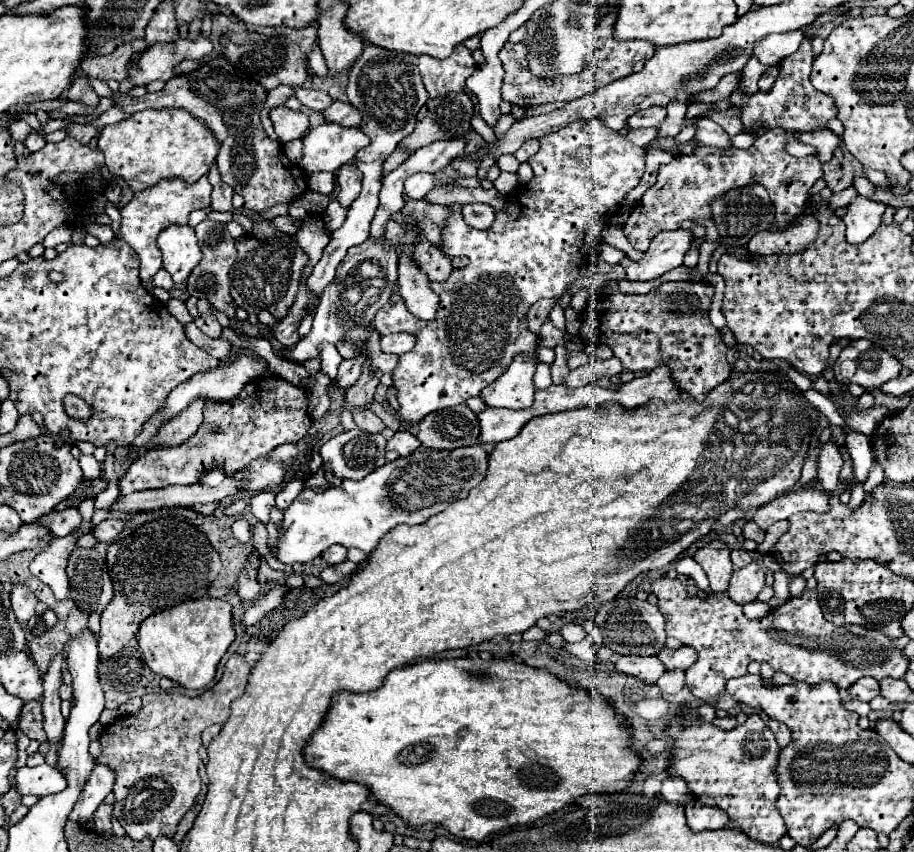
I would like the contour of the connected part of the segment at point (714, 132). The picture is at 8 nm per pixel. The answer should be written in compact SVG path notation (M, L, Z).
M701 118L697 122L697 140L701 146L715 146L715 148L731 148L731 136L713 120Z

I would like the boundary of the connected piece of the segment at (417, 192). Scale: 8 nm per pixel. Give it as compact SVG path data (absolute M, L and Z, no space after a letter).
M413 174L405 180L405 194L413 200L421 200L435 186L433 174Z

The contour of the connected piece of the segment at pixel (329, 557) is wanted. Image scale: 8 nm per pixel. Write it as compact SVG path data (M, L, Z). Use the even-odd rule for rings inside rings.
M331 546L331 548L327 548L323 554L321 554L321 558L327 562L327 564L341 564L343 560L347 560L347 548L343 548L343 546Z

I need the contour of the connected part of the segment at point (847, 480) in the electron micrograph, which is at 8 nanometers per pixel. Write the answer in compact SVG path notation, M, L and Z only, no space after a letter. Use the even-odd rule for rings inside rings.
M839 446L839 452L843 456L843 468L841 468L841 474L839 474L839 480L843 486L849 486L853 482L853 460L847 452L847 446Z

